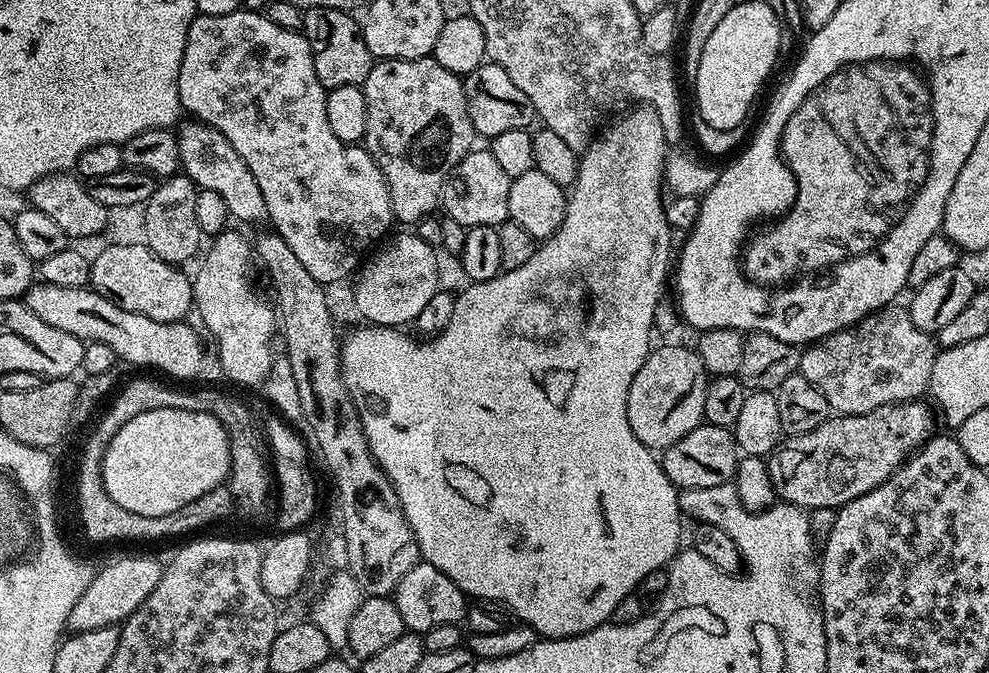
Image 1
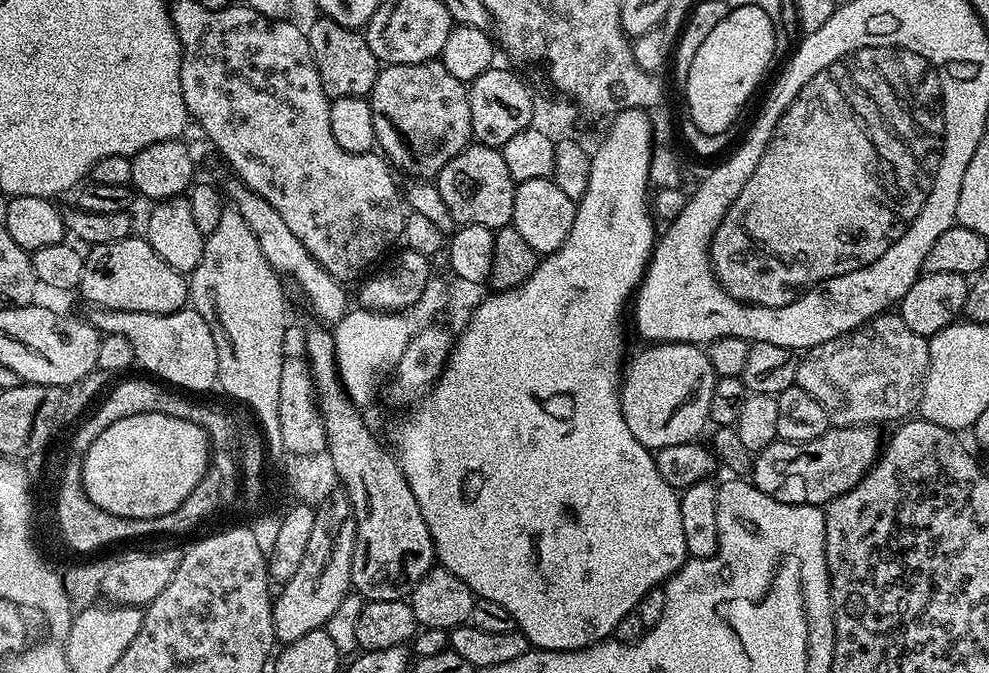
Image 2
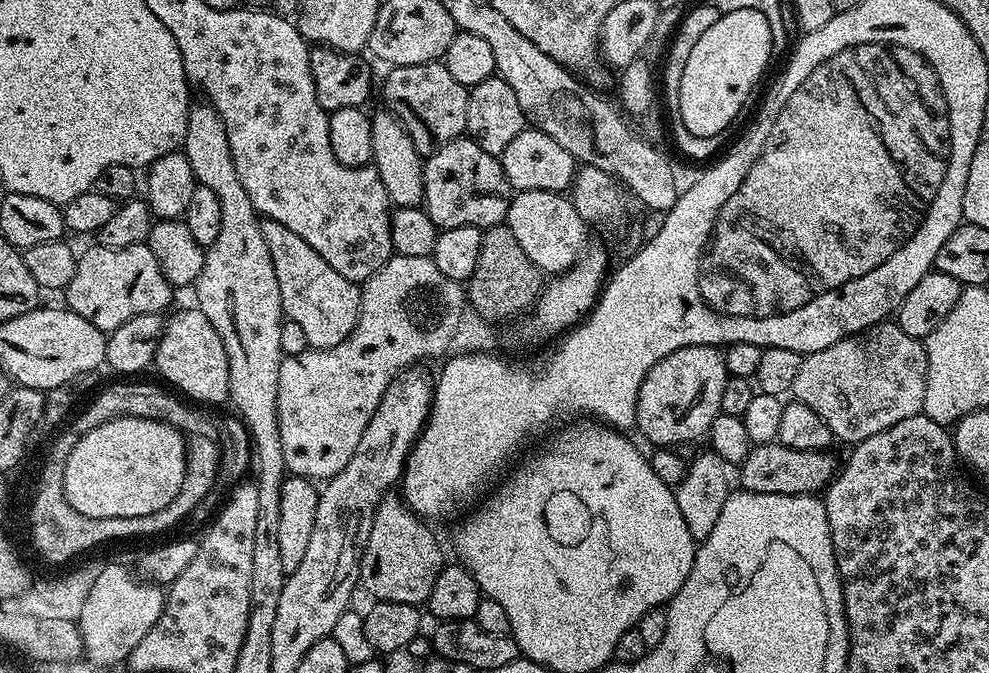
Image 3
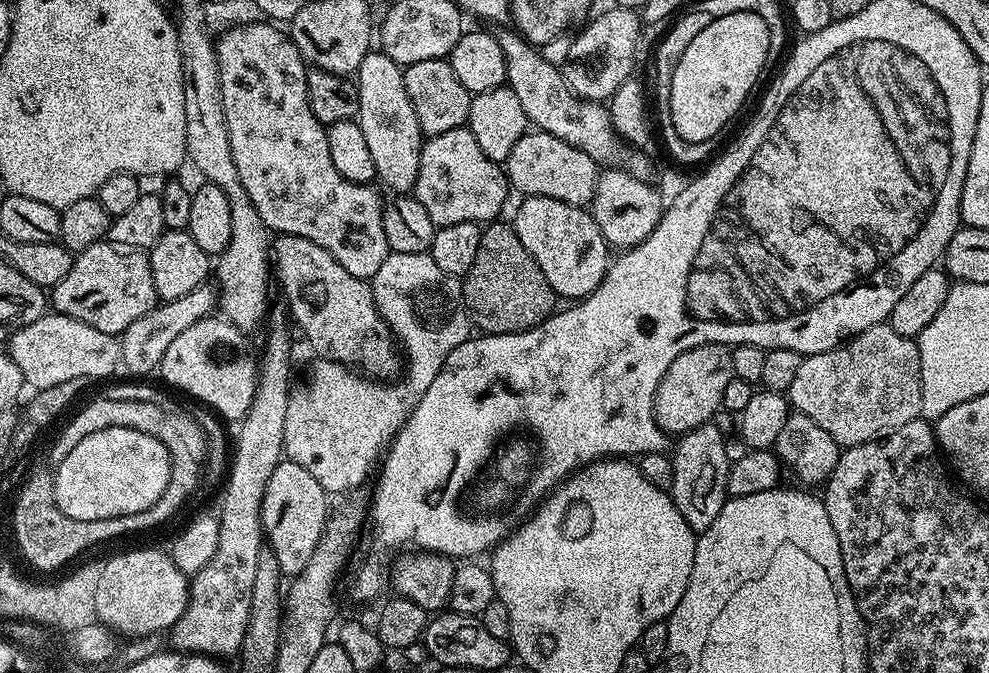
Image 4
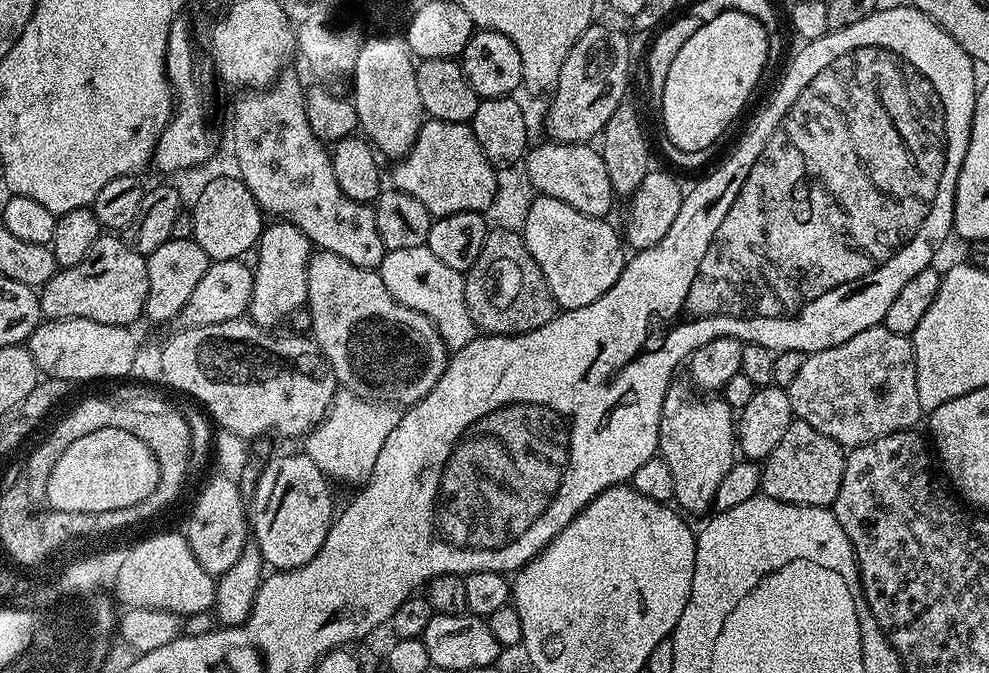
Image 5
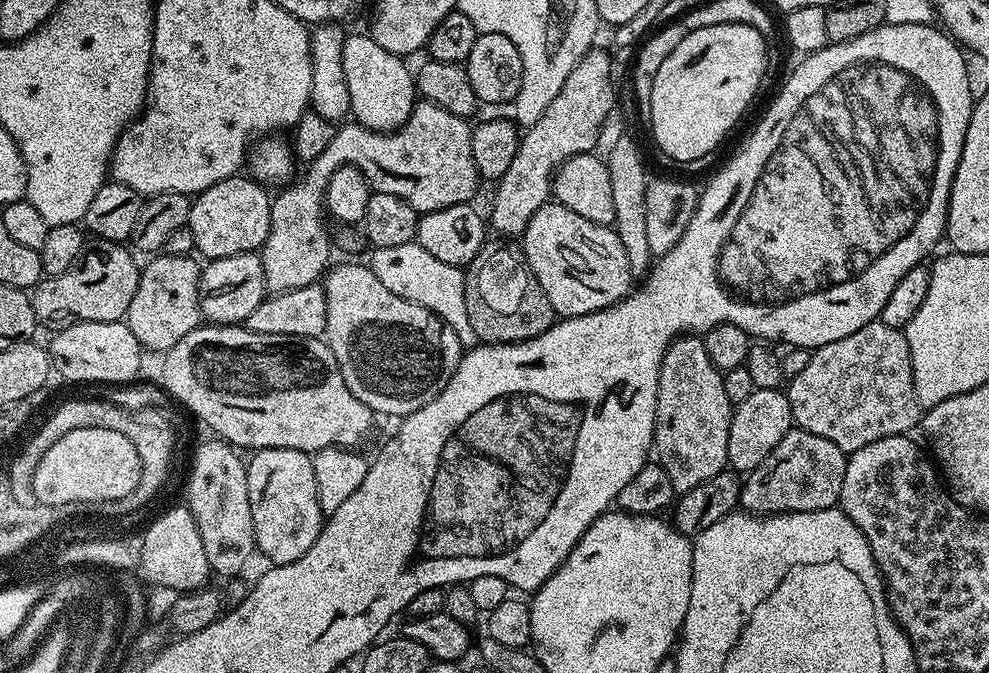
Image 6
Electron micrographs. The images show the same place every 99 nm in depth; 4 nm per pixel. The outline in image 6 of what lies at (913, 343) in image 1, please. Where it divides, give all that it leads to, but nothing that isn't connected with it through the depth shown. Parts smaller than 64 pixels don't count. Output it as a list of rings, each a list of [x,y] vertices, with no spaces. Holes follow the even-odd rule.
[[[879,318],[870,321],[862,330],[854,330],[854,334],[846,334],[846,338],[838,338],[838,342],[830,342],[826,346],[815,349],[812,352],[810,362],[797,376],[791,377],[786,384],[786,395],[792,411],[792,422],[797,428],[804,428],[810,434],[818,434],[818,438],[830,438],[834,446],[838,446],[845,454],[851,454],[862,450],[862,446],[870,446],[870,442],[878,442],[878,438],[890,438],[911,433],[912,427],[919,425],[922,420],[922,409],[918,398],[914,394],[914,370],[910,362],[910,346],[906,342],[903,331],[898,328],[886,326]]]

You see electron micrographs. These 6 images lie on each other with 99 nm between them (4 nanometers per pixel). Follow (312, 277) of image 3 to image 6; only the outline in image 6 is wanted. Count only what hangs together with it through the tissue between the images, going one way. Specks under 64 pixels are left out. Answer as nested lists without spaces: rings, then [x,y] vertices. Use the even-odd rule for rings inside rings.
[[[367,263],[340,264],[329,267],[322,280],[326,294],[326,330],[323,339],[330,346],[350,394],[358,402],[371,408],[373,413],[403,418],[414,410],[426,406],[450,382],[454,370],[460,364],[462,345],[458,334],[446,326],[436,313],[406,298],[398,298],[378,282]]]

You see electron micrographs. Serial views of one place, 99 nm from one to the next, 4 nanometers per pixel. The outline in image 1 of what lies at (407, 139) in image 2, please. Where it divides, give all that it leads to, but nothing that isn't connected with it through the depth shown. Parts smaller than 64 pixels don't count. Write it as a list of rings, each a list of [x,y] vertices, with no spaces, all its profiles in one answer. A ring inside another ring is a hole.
[[[433,56],[413,60],[376,60],[362,85],[366,98],[366,134],[362,144],[382,170],[392,199],[392,214],[409,226],[415,226],[437,210],[442,200],[448,175],[462,162],[467,152],[473,151],[472,140],[477,139],[466,106],[464,81],[446,66],[438,66]]]

